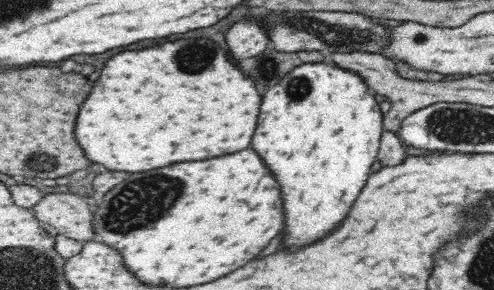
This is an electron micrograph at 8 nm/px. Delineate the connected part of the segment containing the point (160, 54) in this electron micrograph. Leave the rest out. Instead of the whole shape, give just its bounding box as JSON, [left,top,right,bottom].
[75,37,261,173]

